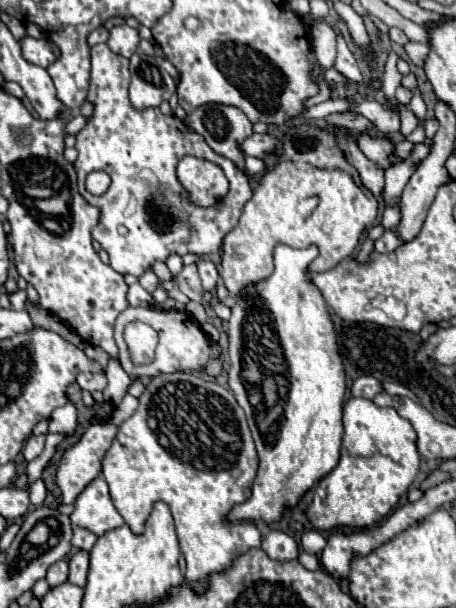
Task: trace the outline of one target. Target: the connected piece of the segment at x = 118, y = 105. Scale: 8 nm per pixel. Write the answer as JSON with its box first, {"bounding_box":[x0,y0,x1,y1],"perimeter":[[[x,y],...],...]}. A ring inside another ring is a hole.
{"bounding_box":[75,44,253,276],"perimeter":[[[95,44],[91,48],[91,84],[87,96],[87,100],[95,104],[95,110],[87,126],[77,134],[75,148],[79,156],[75,160],[75,168],[79,174],[81,194],[85,196],[85,200],[89,200],[89,204],[99,208],[99,224],[93,228],[93,238],[109,252],[109,262],[117,272],[141,276],[147,270],[151,270],[155,262],[165,262],[169,254],[179,254],[179,256],[215,254],[221,248],[223,238],[237,226],[241,210],[253,192],[245,174],[241,174],[231,160],[217,156],[205,144],[205,140],[201,140],[197,132],[185,126],[183,120],[179,120],[177,116],[165,116],[161,114],[159,108],[145,108],[145,110],[133,108],[127,98],[127,88],[129,88],[129,60],[109,52],[107,44]],[[187,154],[213,160],[217,166],[221,166],[221,170],[229,180],[229,194],[225,202],[217,202],[209,208],[201,208],[189,200],[187,192],[181,188],[181,182],[177,180],[175,174],[179,160]],[[95,170],[103,170],[105,174],[111,176],[111,186],[103,196],[93,196],[85,188],[87,174]]]}

